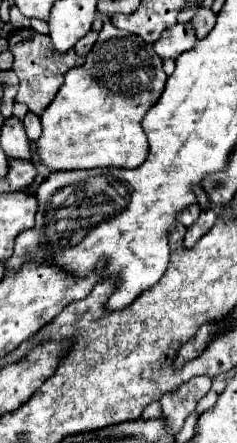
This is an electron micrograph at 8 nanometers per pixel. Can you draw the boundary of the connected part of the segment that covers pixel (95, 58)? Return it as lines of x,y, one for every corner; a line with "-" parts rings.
104,20
104,28
86,56
84,66
66,74
62,88
52,104
40,116
42,136
38,140
38,156
50,170
80,170
80,168
138,168
148,158
148,138
142,130
142,118
158,102
166,84
162,70
162,58
154,54
152,44
140,36
118,30
110,20

